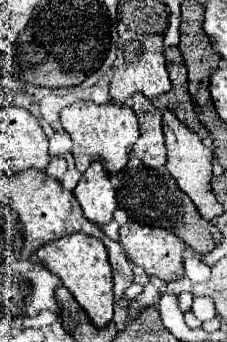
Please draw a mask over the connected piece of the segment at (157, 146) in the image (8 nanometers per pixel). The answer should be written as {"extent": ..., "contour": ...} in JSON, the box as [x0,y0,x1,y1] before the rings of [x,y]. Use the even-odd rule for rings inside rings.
{"extent":[132,94,166,168],"contour":[[[132,94],[132,110],[138,116],[140,138],[134,144],[134,156],[150,166],[160,168],[166,164],[166,146],[162,134],[162,112],[142,94]]]}

